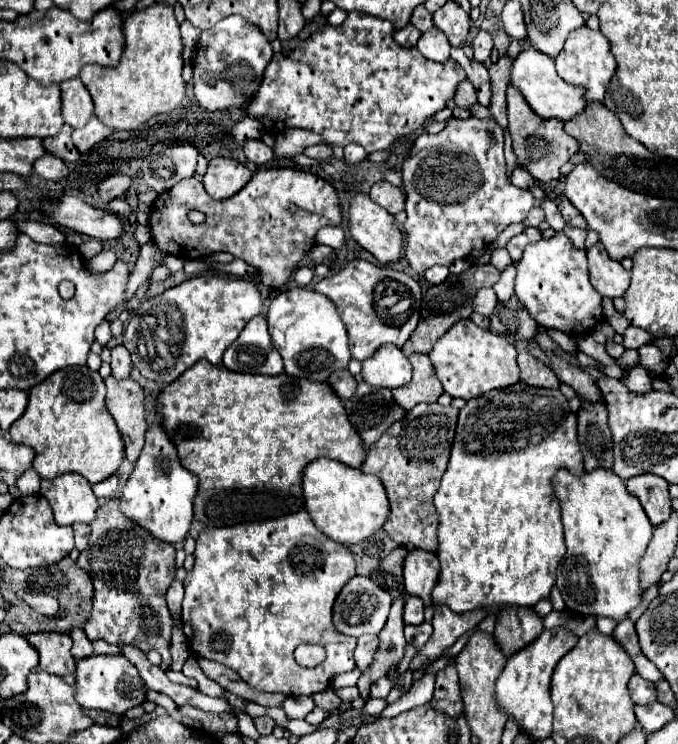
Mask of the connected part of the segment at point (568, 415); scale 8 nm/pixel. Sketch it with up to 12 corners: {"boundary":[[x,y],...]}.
{"boundary":[[467,400],[435,494],[453,612],[535,606],[565,554],[577,416]]}

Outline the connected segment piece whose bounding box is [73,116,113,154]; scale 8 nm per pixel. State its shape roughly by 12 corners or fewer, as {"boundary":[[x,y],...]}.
{"boundary":[[97,116],[73,130],[73,142],[83,154],[113,130]]}

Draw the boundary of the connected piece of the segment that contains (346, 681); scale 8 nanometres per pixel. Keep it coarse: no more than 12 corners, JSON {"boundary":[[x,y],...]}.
{"boundary":[[359,668],[335,678],[333,688],[355,686]]}

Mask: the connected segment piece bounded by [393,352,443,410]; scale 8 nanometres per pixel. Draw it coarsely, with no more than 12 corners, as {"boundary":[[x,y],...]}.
{"boundary":[[415,352],[413,380],[393,390],[409,410],[437,402],[443,386],[429,356]]}

